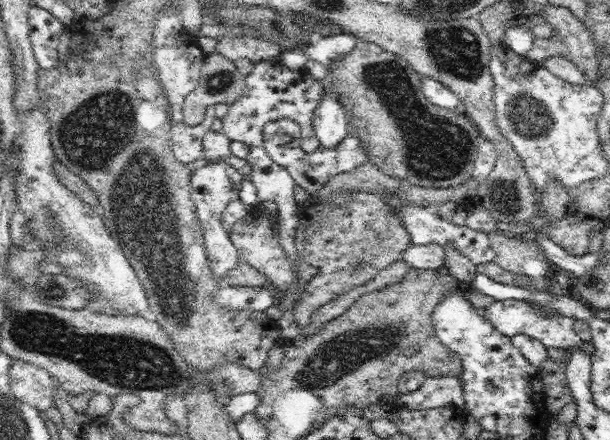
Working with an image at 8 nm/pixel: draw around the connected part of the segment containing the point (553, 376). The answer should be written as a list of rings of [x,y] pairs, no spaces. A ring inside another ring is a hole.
[[[571,355],[565,361],[555,362],[551,357],[543,364],[540,369],[543,376],[543,391],[545,391],[545,404],[550,414],[557,415],[565,404],[569,404],[573,399],[573,393],[567,385],[565,368]]]

